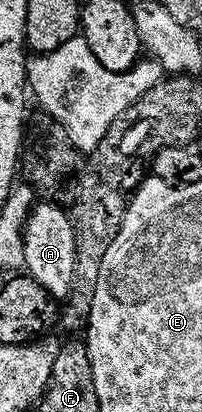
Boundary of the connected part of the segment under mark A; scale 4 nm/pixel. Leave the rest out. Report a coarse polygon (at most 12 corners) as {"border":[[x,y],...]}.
{"border":[[35,204],[23,232],[25,272],[69,298],[76,235],[69,212]]}

